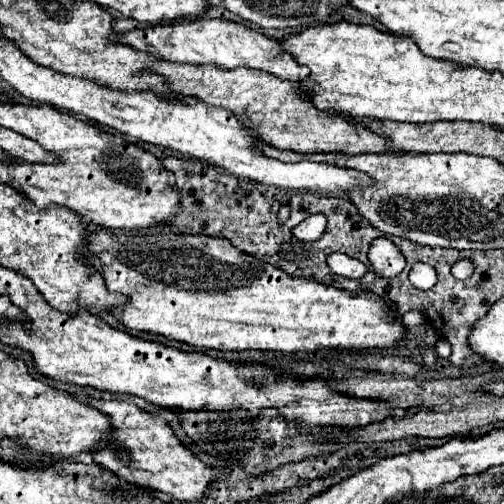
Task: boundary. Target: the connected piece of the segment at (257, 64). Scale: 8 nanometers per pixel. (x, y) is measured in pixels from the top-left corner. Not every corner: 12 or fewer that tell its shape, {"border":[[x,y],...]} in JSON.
{"border":[[229,20],[131,30],[121,42],[169,62],[257,68],[309,68],[259,30]]}

